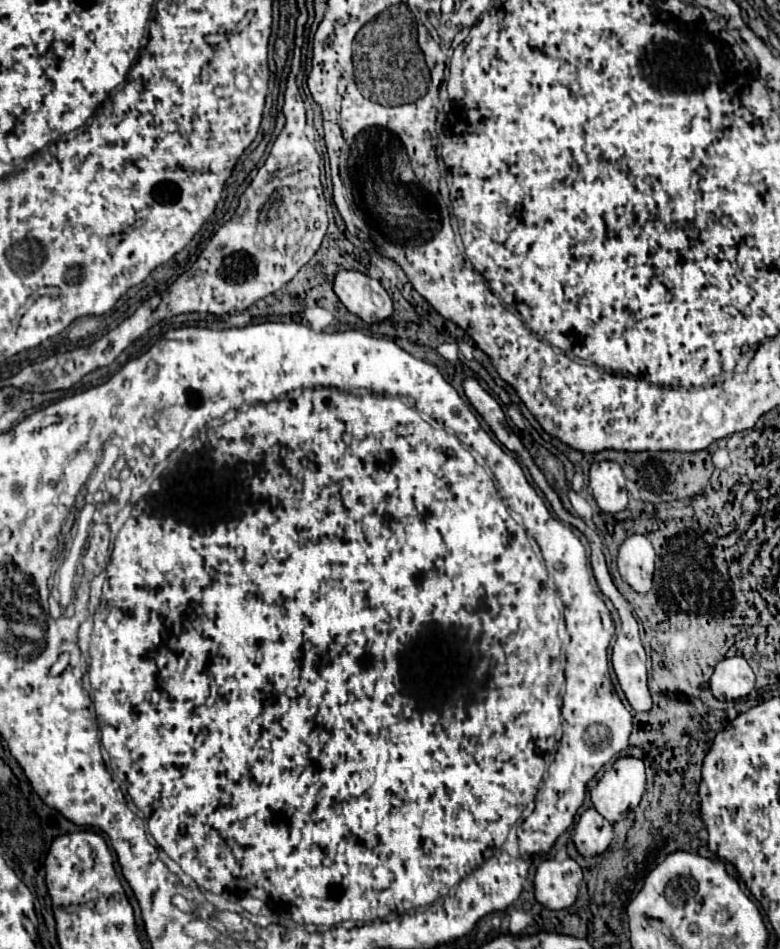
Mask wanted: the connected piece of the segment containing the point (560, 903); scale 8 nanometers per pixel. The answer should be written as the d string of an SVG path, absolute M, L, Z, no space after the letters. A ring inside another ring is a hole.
M566 858L562 862L544 860L534 876L534 896L550 910L562 910L574 904L582 880L580 866Z

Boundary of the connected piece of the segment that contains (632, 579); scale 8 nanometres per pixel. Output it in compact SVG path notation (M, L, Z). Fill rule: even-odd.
M632 534L620 544L618 572L636 592L650 590L654 572L654 548L646 536Z

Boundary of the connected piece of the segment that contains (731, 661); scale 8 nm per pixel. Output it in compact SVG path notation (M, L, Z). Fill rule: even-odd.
M726 658L716 664L710 678L710 690L720 702L744 698L754 690L754 672L744 658Z

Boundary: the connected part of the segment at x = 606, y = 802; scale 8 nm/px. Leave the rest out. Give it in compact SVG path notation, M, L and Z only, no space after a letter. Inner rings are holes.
M632 756L618 758L590 790L594 808L608 820L618 822L634 810L646 786L644 762Z

